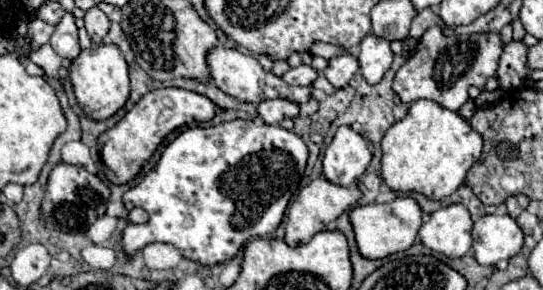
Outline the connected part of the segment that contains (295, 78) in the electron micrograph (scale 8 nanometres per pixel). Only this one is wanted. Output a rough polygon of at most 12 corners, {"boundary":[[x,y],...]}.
{"boundary":[[301,64],[283,74],[291,86],[313,86],[319,72]]}

